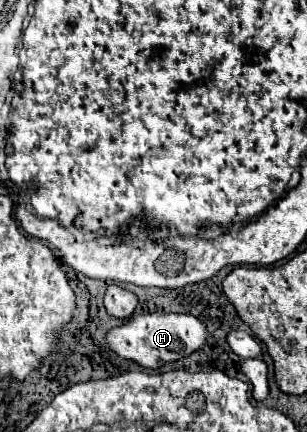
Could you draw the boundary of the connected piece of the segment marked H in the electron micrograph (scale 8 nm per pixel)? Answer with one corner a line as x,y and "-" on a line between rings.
134,313
128,323
114,327
106,333
106,343
112,353
122,359
134,361
146,369
158,369
164,363
178,361
198,351
206,343
206,325
194,315
176,315
176,313

